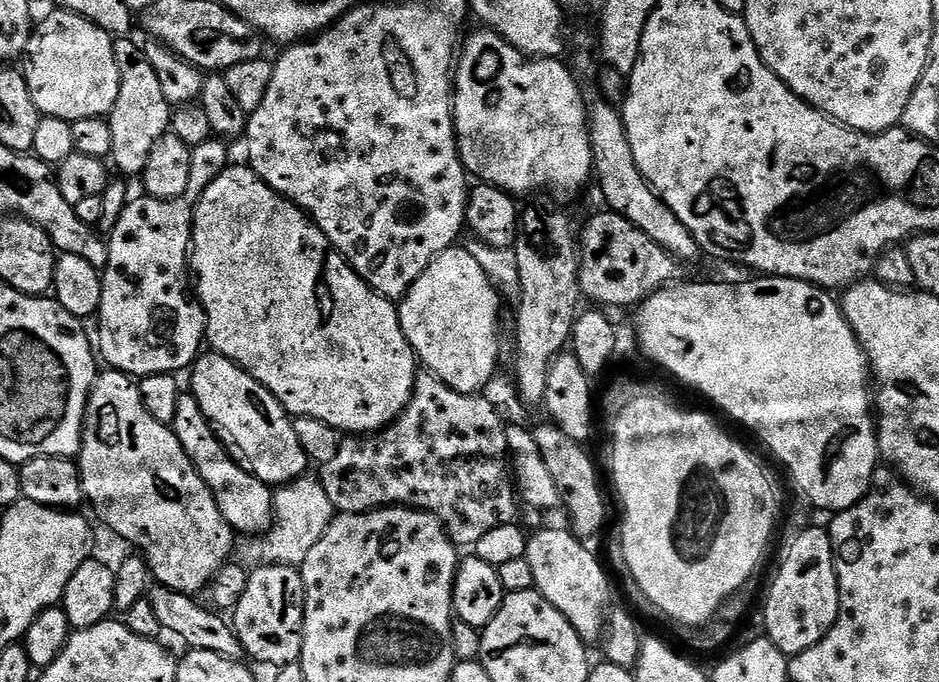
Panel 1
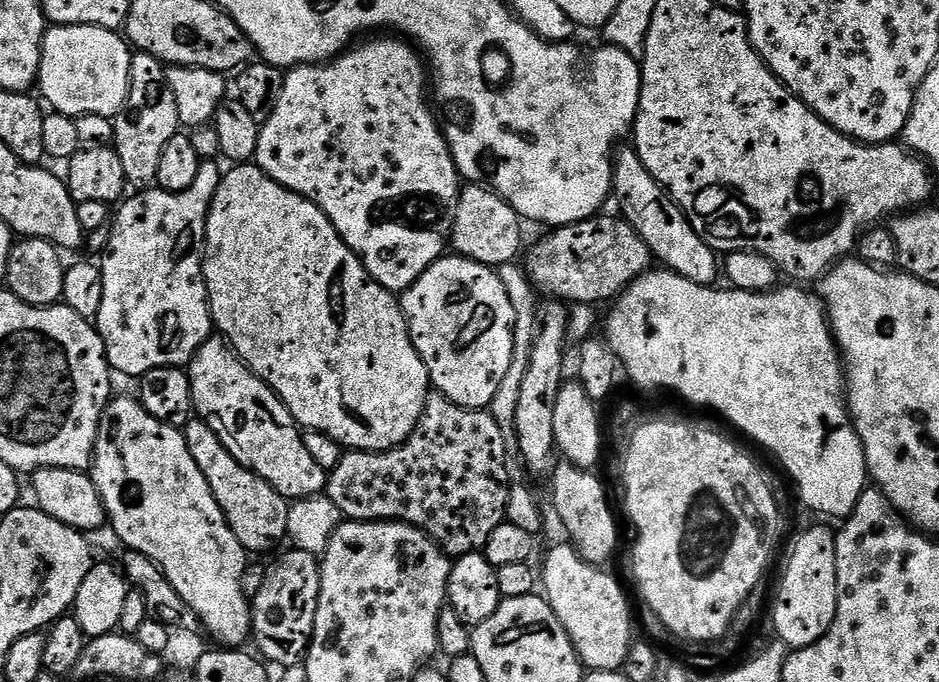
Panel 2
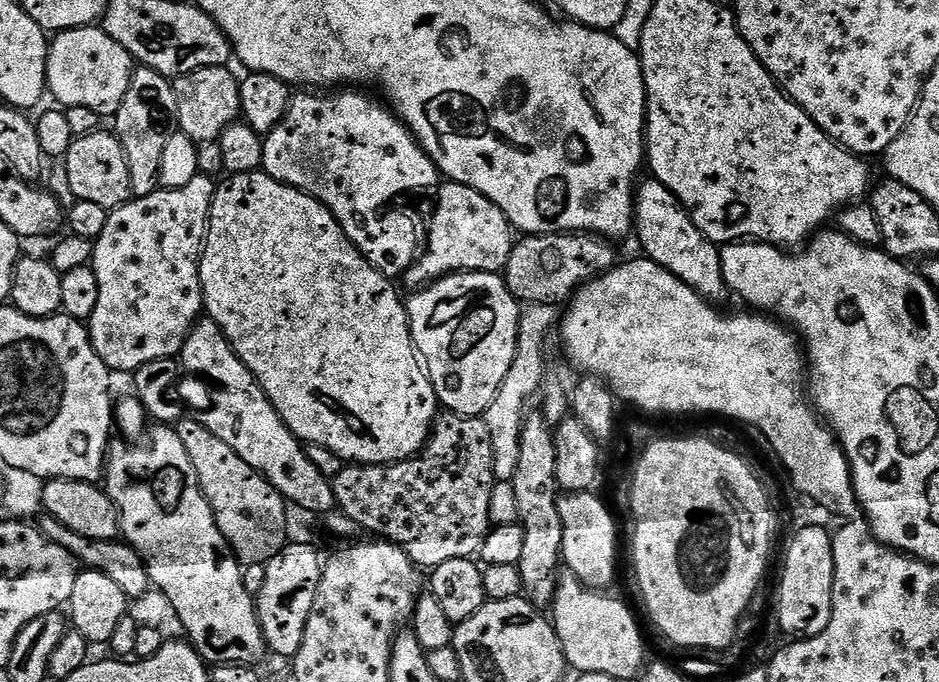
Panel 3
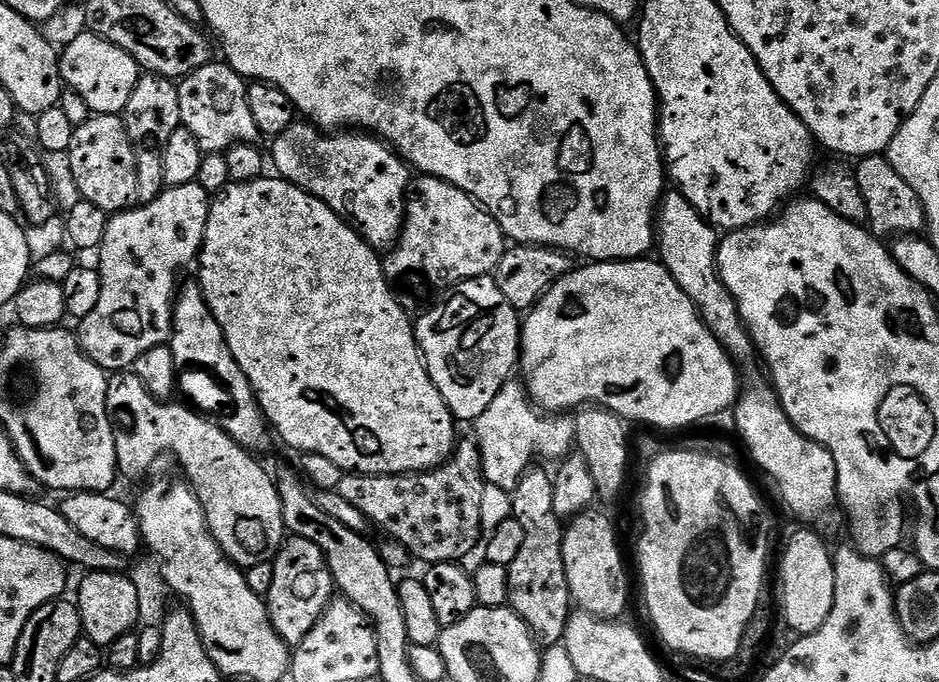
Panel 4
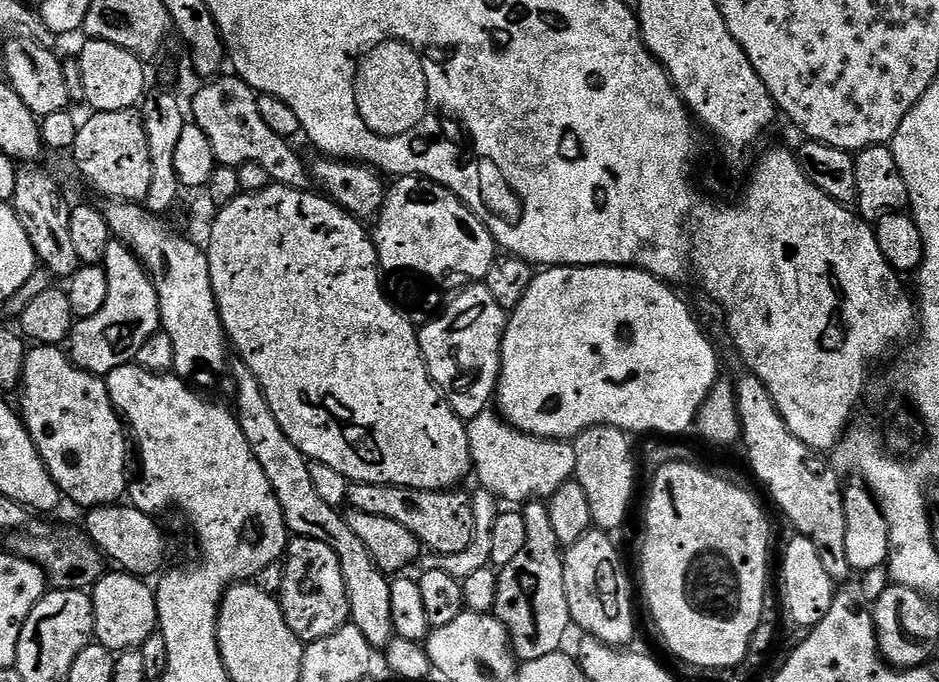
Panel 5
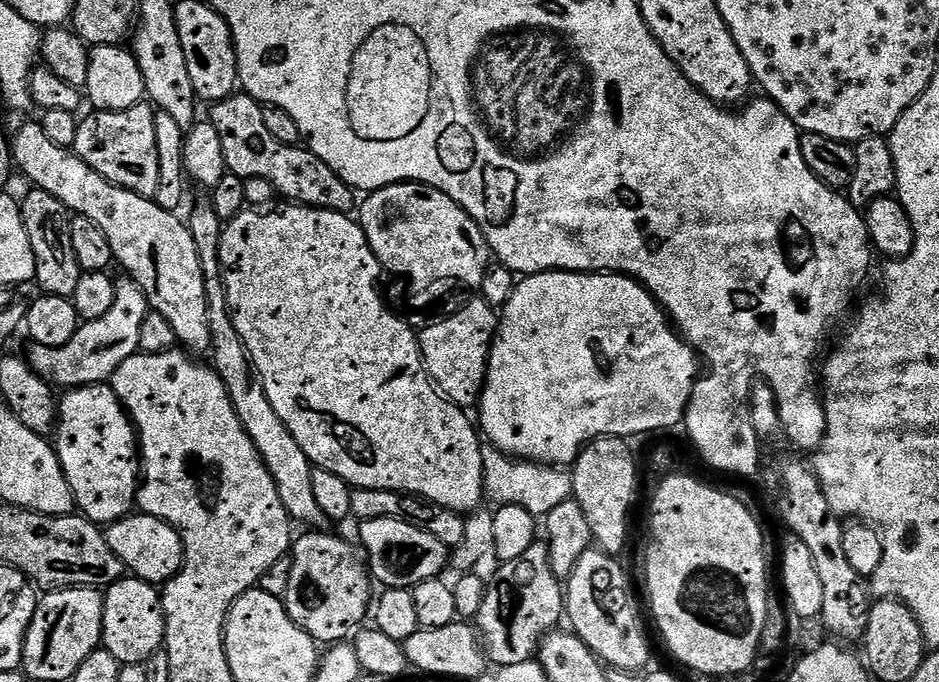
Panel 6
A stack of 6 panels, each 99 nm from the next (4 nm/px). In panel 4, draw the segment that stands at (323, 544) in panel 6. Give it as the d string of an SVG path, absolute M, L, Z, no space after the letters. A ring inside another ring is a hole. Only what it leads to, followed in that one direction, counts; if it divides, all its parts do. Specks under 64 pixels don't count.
M297 536L289 539L271 561L274 566L274 582L270 586L266 603L274 630L290 646L300 644L319 622L327 606L334 599L332 575L326 558L314 542Z

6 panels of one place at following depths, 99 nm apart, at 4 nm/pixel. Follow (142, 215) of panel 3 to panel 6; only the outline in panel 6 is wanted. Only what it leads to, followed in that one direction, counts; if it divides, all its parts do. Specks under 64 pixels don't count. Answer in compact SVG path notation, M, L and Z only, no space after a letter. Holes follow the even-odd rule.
M117 279L114 306L110 306L110 311L107 314L102 314L102 318L97 320L81 323L80 329L74 334L74 338L70 338L70 342L66 346L47 348L41 344L32 344L29 347L29 352L26 352L26 359L37 375L53 385L61 384L61 389L64 390L85 388L87 384L103 384L111 381L112 376L118 370L118 366L122 366L122 362L126 362L126 358L137 355L140 346L138 333L142 331L142 318L146 318L149 311L148 300L145 298L142 289L133 280Z

